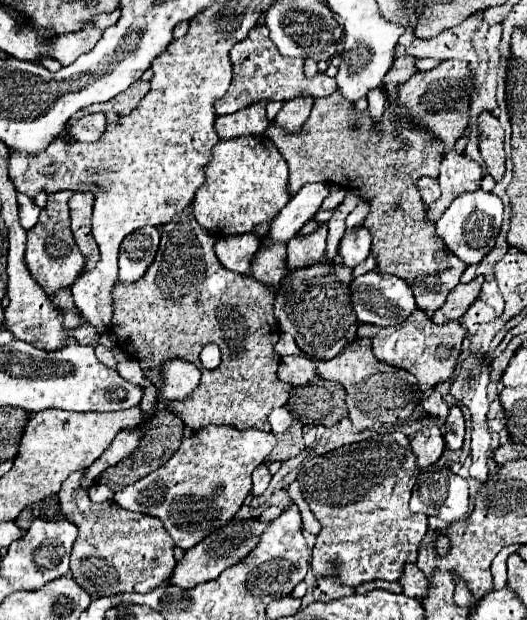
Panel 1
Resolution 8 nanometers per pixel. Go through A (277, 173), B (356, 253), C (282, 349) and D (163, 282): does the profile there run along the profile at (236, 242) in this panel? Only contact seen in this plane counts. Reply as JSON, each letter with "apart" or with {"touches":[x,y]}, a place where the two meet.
{"A":{"touches":[236,234]},"B":"apart","C":"apart","D":{"touches":[222,264]}}

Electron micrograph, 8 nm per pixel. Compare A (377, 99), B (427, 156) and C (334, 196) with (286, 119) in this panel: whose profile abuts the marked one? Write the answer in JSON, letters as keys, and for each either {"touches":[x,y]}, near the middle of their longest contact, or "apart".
{"A":"apart","B":{"touches":[302,124]},"C":"apart"}

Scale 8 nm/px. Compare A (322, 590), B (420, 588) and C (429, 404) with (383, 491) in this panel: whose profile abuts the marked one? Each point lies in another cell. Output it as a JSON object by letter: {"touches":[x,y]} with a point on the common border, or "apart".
{"A":{"touches":[337,580]},"B":{"touches":[402,568]},"C":"apart"}

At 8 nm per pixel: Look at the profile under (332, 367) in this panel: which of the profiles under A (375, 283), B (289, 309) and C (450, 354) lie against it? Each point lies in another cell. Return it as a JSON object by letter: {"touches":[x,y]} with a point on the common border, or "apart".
{"A":"apart","B":{"touches":[334,356]},"C":{"touches":[390,364]}}

